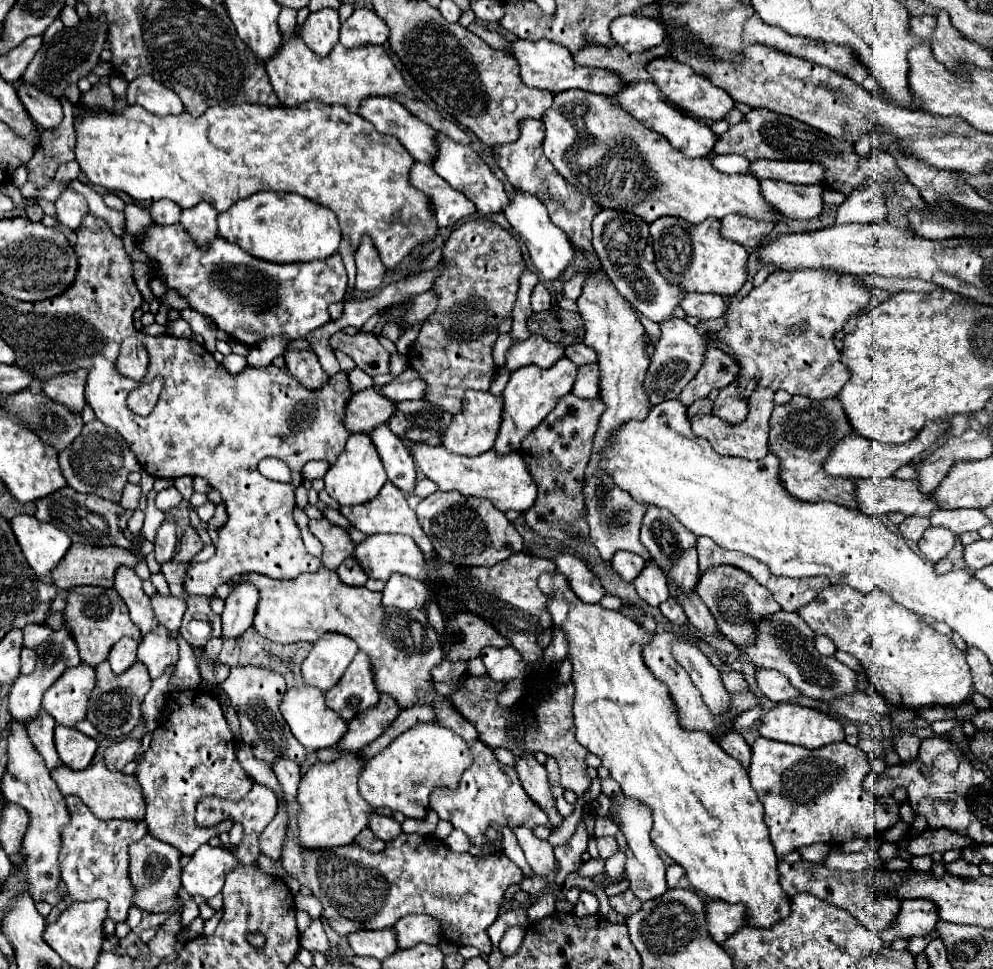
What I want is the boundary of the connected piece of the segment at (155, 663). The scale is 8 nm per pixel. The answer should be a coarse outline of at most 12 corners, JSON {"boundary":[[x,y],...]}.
{"boundary":[[164,625],[140,641],[138,661],[152,679],[178,663]]}

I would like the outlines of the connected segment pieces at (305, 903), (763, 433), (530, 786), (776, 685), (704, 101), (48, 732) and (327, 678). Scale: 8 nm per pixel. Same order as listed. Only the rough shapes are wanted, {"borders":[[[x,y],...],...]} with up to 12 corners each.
{"borders":[[[296,895],[295,907],[312,919],[322,917],[322,905],[314,895]],[[756,389],[742,425],[692,417],[692,431],[718,453],[762,459],[774,391]],[[534,755],[516,759],[516,771],[530,799],[560,827],[546,767]],[[758,669],[756,685],[774,703],[800,697],[776,669]],[[652,59],[648,73],[678,109],[718,121],[734,107],[692,67]],[[46,711],[26,725],[48,771],[62,763],[54,747],[56,721]],[[324,633],[302,663],[304,681],[328,691],[358,647],[350,637]]]}

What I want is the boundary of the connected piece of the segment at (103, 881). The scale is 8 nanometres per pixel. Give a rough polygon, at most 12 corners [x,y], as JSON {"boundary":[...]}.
{"boundary":[[76,795],[60,865],[70,899],[126,921],[128,845],[144,821],[98,819]]}

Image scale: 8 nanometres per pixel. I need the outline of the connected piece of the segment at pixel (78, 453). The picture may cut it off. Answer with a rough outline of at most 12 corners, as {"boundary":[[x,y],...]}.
{"boundary":[[86,423],[60,451],[72,489],[120,501],[122,465],[140,465],[120,433]]}

